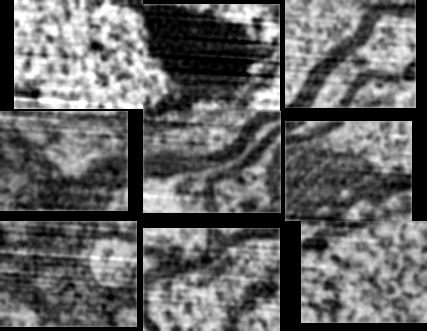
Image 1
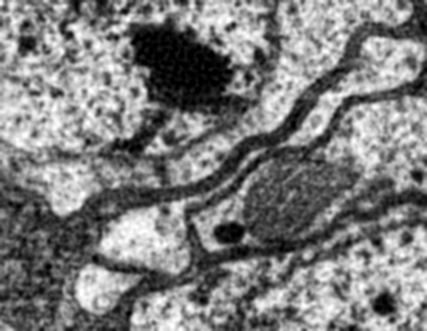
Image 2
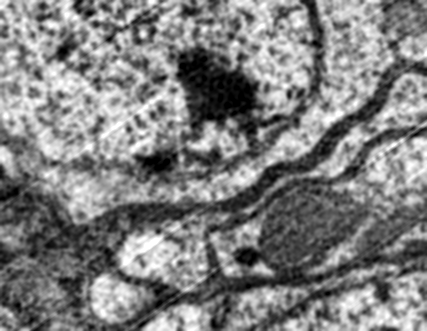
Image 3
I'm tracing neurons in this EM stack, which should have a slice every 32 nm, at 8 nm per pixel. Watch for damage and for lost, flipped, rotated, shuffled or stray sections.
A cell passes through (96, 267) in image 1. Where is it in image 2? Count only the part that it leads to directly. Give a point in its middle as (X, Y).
(98, 290)

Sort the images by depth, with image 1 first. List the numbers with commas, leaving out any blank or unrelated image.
1, 2, 3

